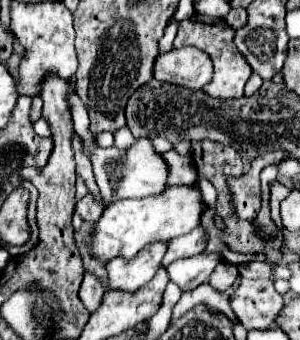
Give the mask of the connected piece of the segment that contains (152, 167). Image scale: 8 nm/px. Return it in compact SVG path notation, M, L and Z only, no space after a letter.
M72 91L70 93L70 103L74 103L72 107L72 121L74 121L74 131L80 135L80 139L84 141L84 145L88 147L90 153L90 161L94 167L94 177L96 183L100 187L100 195L104 199L104 203L112 203L112 201L120 201L120 199L132 199L132 197L150 197L150 195L160 195L162 191L166 191L168 183L168 167L166 161L162 159L162 155L152 147L150 139L142 137L138 139L134 145L130 145L126 151L118 151L118 147L98 147L96 139L92 135L92 131L88 129L88 113L84 103L80 101L78 93Z

